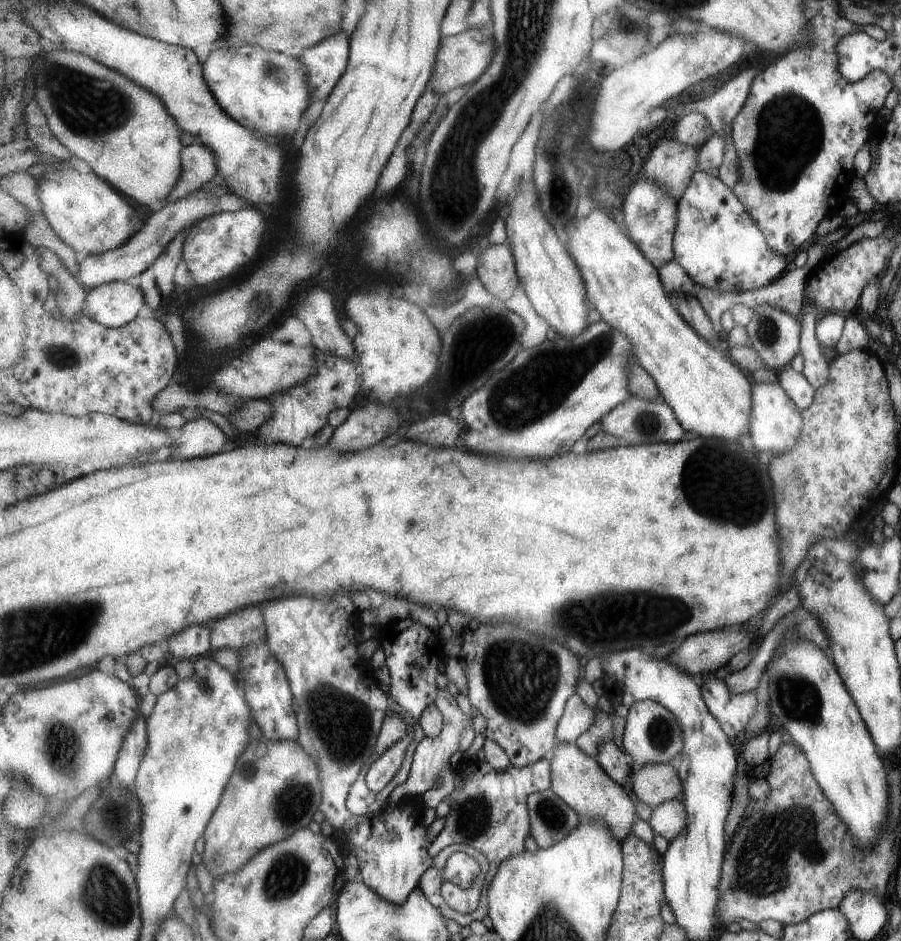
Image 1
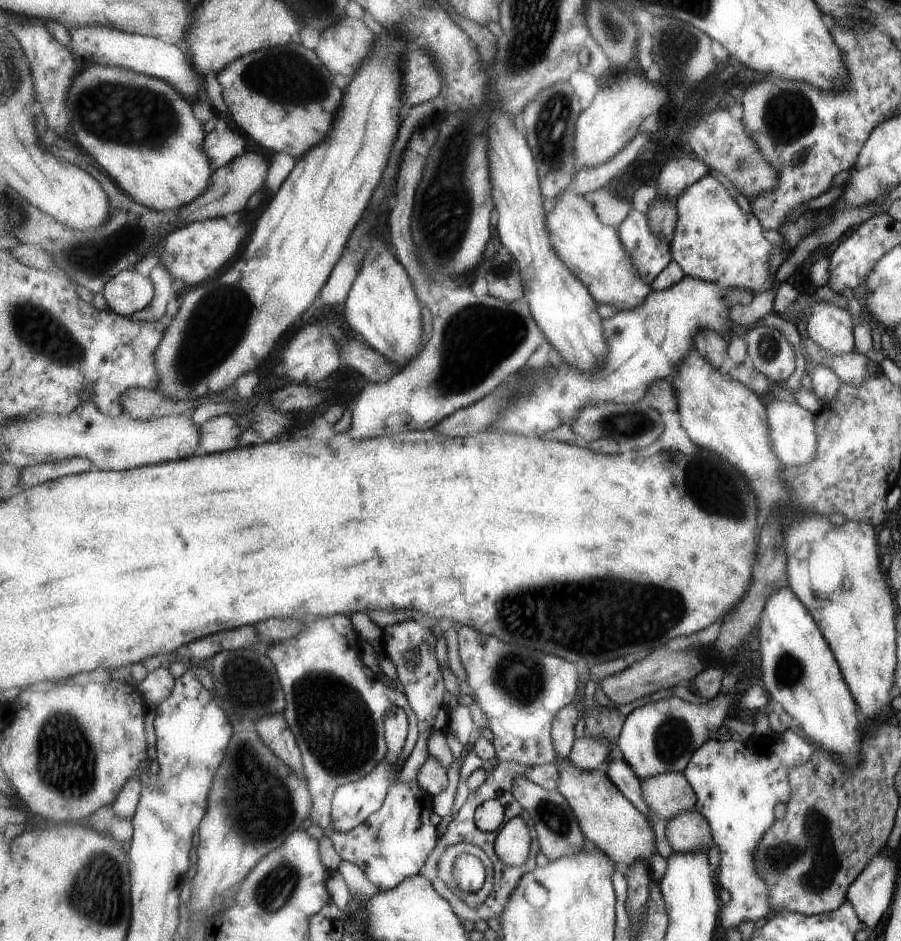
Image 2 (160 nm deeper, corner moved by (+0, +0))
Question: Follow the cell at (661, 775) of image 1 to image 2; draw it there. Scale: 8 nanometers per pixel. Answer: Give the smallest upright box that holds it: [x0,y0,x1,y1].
[642,772,698,820]

